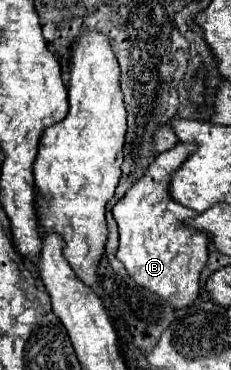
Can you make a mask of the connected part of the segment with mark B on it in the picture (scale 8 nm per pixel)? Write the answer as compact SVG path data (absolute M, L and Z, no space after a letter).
M179 142L175 148L159 154L145 176L137 180L125 198L113 206L113 218L119 226L117 260L125 266L137 286L171 302L173 308L185 308L199 298L199 274L207 264L209 236L185 226L183 222L197 214L169 196L171 172L179 168L193 150L195 146Z

